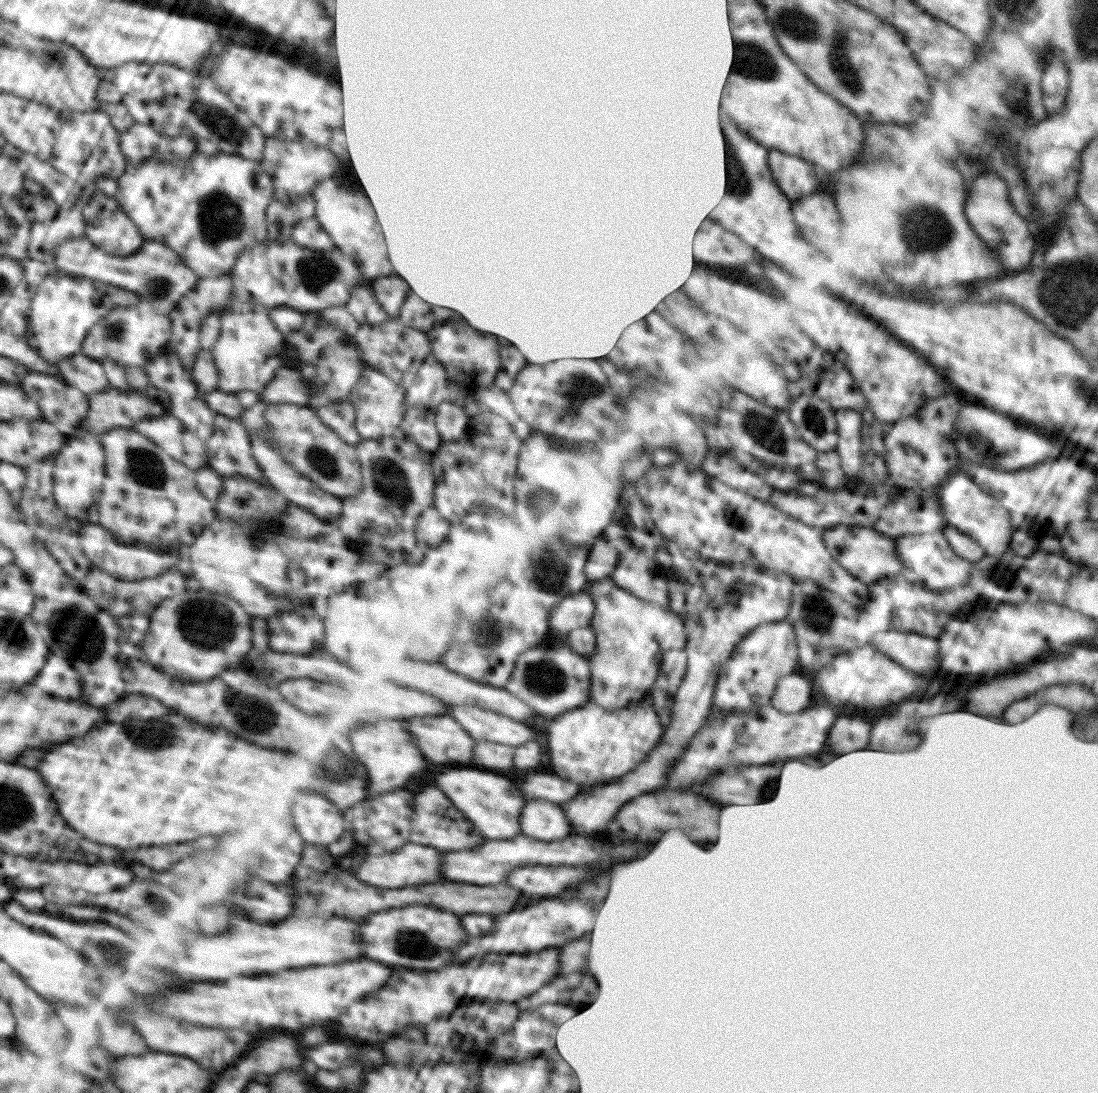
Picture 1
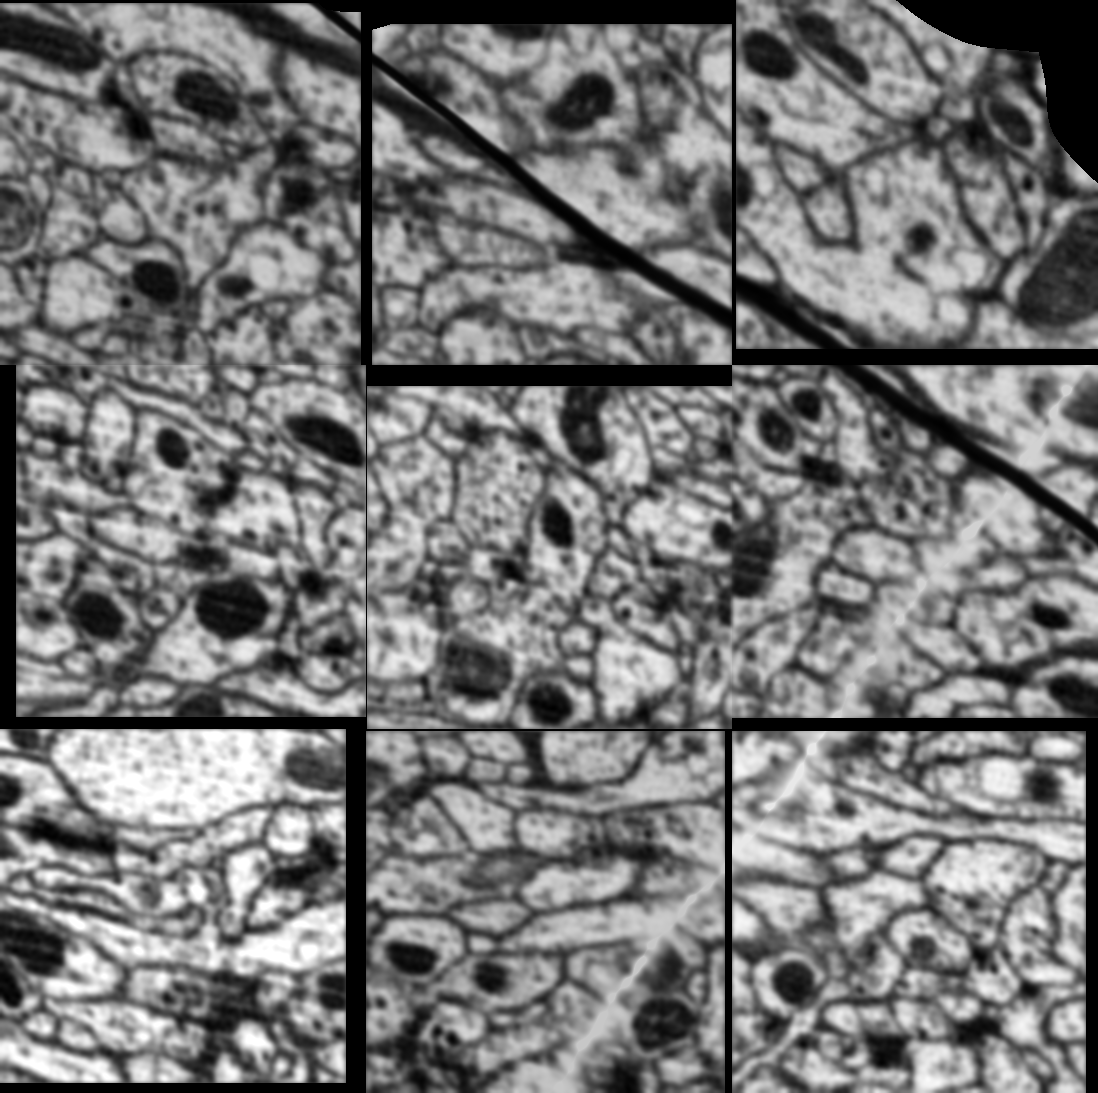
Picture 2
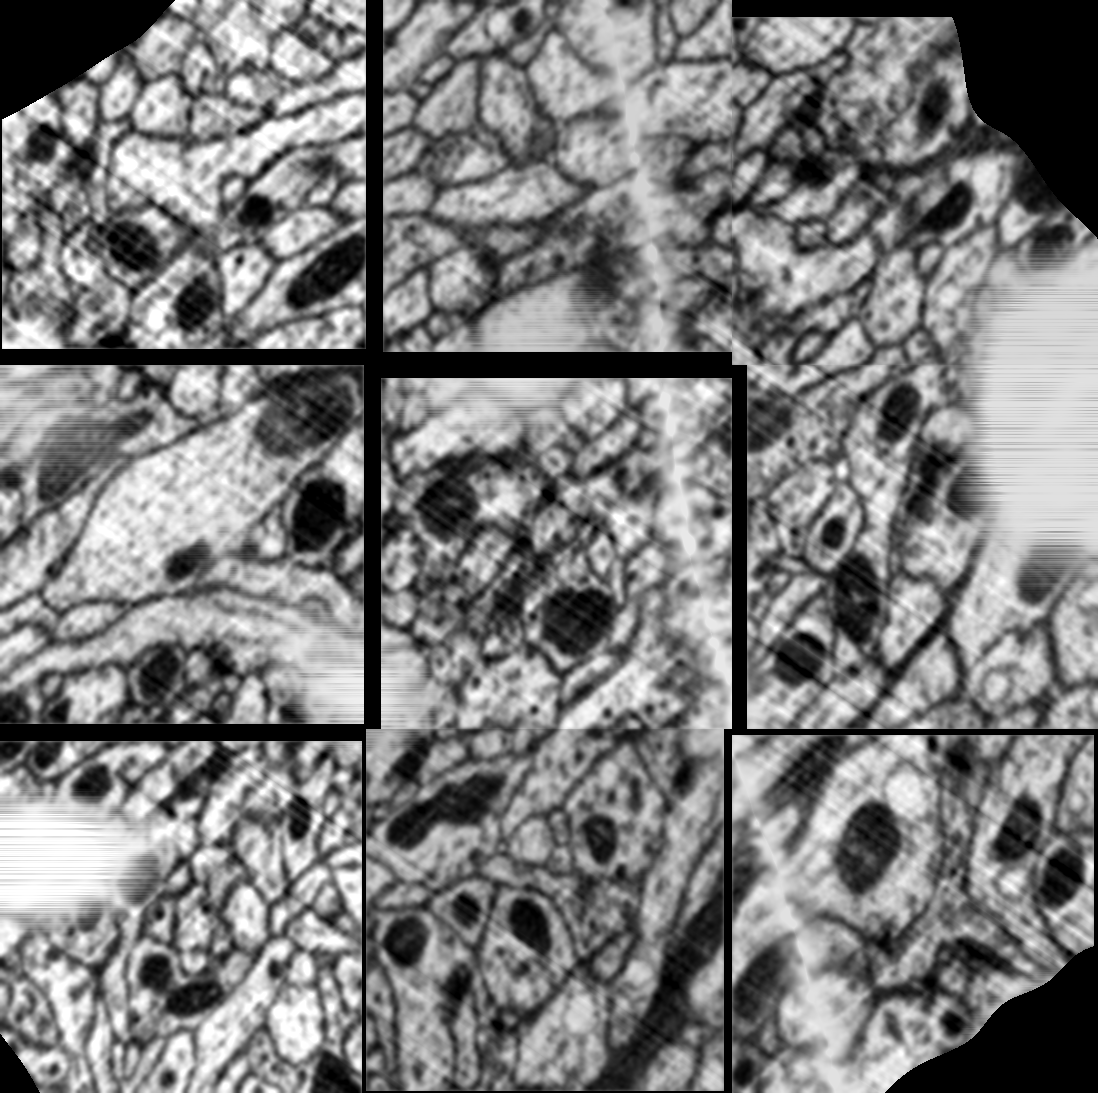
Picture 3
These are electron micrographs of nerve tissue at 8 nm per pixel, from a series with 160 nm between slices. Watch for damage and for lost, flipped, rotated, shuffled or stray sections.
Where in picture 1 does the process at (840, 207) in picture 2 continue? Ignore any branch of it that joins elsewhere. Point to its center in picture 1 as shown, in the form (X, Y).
(816, 217)

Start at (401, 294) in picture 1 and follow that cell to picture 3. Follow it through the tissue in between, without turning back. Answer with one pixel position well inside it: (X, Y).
(533, 841)

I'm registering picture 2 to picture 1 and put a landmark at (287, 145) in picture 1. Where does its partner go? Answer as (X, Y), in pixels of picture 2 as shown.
(292, 136)

